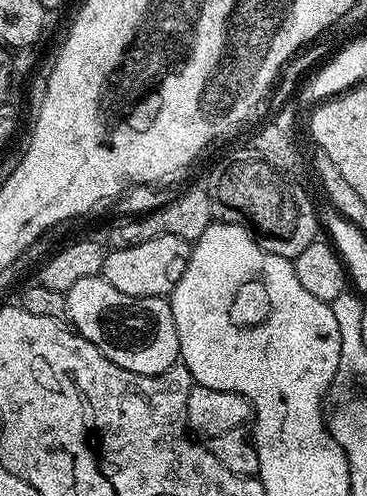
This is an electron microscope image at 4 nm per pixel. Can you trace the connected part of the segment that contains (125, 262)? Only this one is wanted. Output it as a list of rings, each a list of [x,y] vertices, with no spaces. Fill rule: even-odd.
[[[169,235],[154,237],[150,241],[142,241],[142,245],[130,245],[130,249],[109,250],[104,257],[102,277],[107,283],[114,285],[118,293],[130,293],[130,297],[168,297],[178,285],[182,273],[186,273],[189,254],[190,243],[187,239]]]

